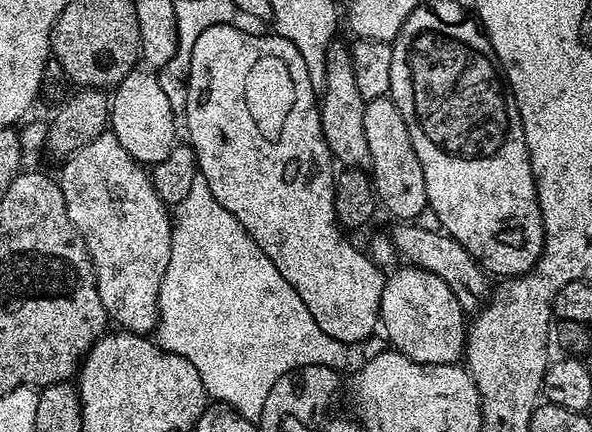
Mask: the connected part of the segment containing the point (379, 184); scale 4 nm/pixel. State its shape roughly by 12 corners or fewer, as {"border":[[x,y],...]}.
{"border":[[389,96],[364,107],[377,200],[427,212],[424,167]]}

